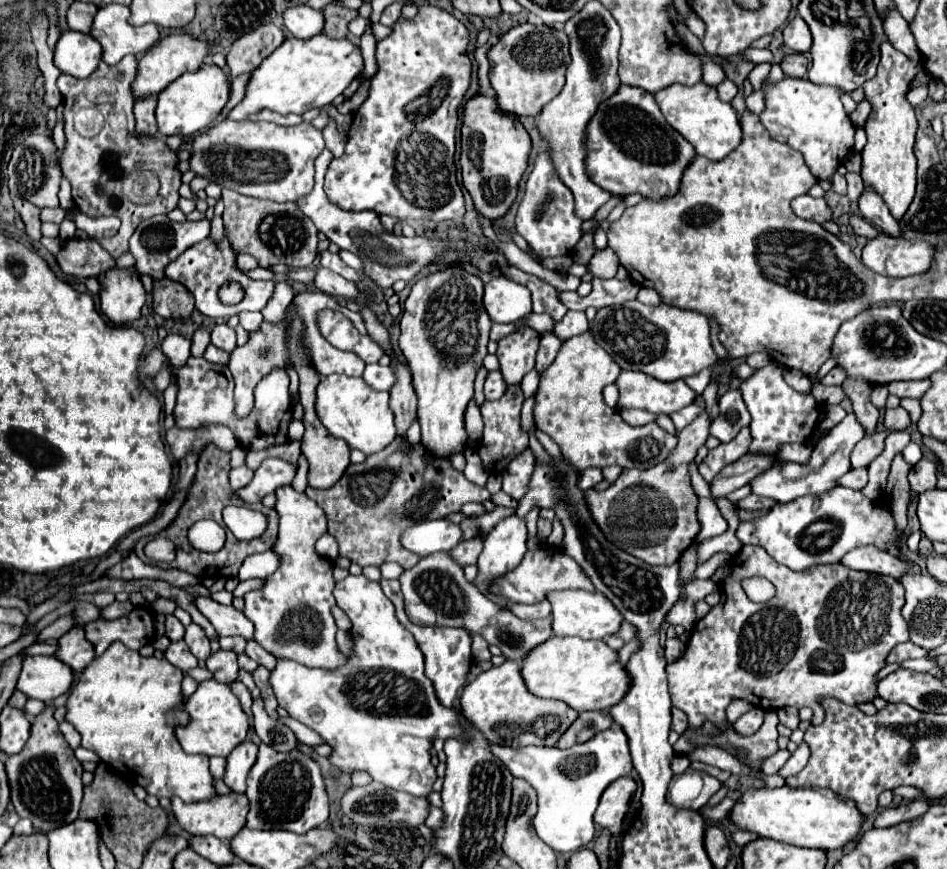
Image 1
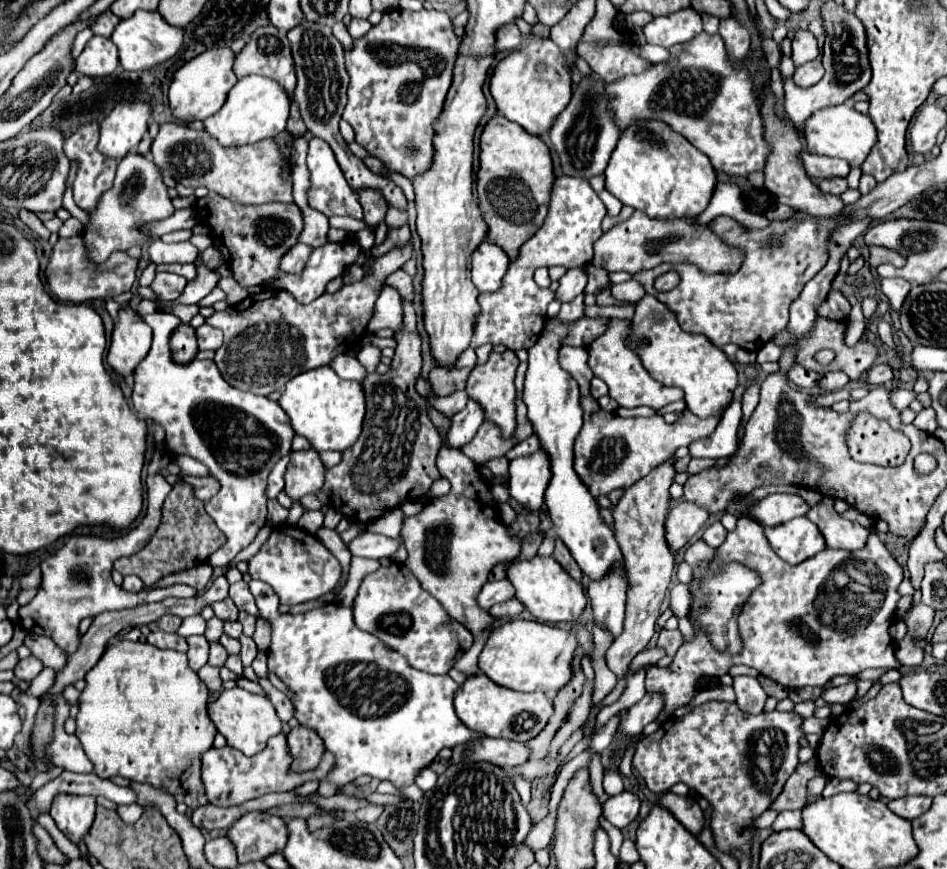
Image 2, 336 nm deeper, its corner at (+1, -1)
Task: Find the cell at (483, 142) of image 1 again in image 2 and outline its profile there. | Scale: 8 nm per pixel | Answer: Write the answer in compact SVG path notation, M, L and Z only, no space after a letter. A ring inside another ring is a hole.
M496 114L480 136L480 170L476 188L482 218L488 224L488 240L496 242L510 260L518 258L520 246L538 232L548 216L554 182L554 162L548 146L538 136L522 130L522 126Z

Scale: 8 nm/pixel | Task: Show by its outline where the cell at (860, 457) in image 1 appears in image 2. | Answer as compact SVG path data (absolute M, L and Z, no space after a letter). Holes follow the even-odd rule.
M898 388L892 392L892 402L896 402L896 408L898 410L904 410L918 394L914 390L904 390L904 388Z

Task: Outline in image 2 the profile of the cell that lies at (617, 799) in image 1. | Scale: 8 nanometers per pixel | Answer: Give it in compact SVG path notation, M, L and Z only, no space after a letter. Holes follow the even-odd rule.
M622 792L618 796L610 796L604 804L604 816L616 828L626 828L636 820L640 812L640 798L634 792Z

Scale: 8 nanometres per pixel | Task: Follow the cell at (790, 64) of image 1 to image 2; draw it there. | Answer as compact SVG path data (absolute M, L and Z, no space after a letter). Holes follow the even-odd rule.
M812 60L808 64L802 64L800 68L796 68L794 72L794 82L800 86L800 88L810 88L814 86L820 78L824 76L824 66L820 60Z

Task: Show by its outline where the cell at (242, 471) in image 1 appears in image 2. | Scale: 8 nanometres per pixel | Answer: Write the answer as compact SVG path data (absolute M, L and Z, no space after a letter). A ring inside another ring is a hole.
M186 476L184 480L194 488L194 498L200 498L202 502L212 498L220 490L220 484L214 478L210 478L210 476L204 476L204 478L200 478L200 476Z

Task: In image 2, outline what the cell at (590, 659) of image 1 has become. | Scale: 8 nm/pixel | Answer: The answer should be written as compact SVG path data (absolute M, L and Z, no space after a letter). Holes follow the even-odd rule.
M512 618L494 628L478 656L478 668L496 684L518 692L536 690L560 690L568 678L572 678L572 658L578 650L578 642L572 632L542 624L536 620Z

